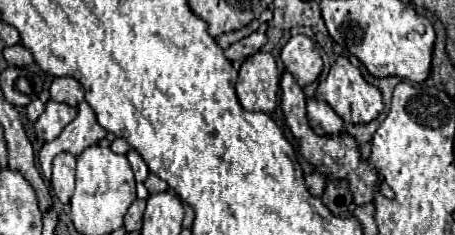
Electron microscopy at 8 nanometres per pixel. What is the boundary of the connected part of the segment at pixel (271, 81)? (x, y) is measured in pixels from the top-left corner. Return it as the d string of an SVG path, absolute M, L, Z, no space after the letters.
M255 52L249 56L239 70L235 88L245 110L271 114L277 106L279 92L279 70L275 58L269 52Z

